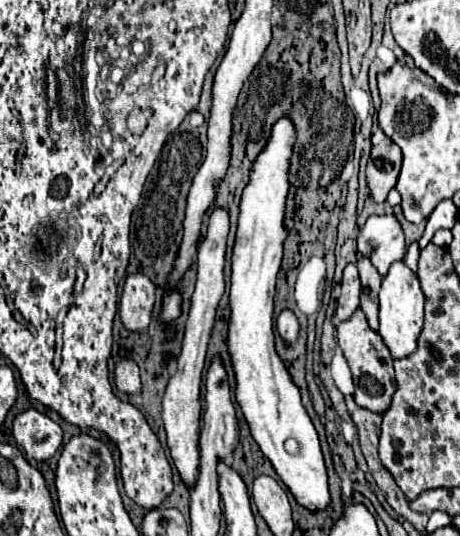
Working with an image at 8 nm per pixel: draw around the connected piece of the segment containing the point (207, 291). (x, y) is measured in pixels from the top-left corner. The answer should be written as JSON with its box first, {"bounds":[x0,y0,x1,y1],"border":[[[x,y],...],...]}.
{"bounds":[163,207,229,489],"border":[[[215,207],[209,217],[207,235],[199,247],[197,255],[197,285],[191,299],[191,311],[185,325],[183,349],[177,357],[177,367],[169,379],[167,391],[163,395],[163,423],[167,431],[167,447],[181,481],[193,489],[199,475],[199,433],[201,433],[201,375],[205,365],[207,341],[215,321],[215,309],[223,295],[223,265],[225,265],[225,241],[229,233],[229,215],[225,209]]]}

